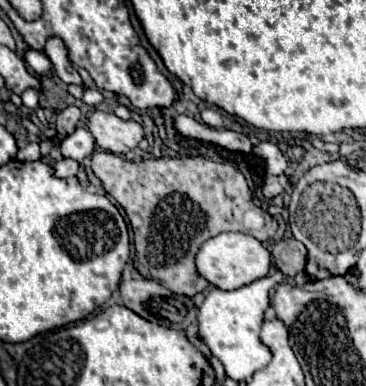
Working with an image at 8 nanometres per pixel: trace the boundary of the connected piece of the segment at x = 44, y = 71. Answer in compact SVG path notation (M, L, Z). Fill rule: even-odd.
M27 48L25 54L23 54L27 66L39 76L39 78L51 78L53 74L53 64L51 60L47 58L47 54L43 50L33 50L33 48Z

